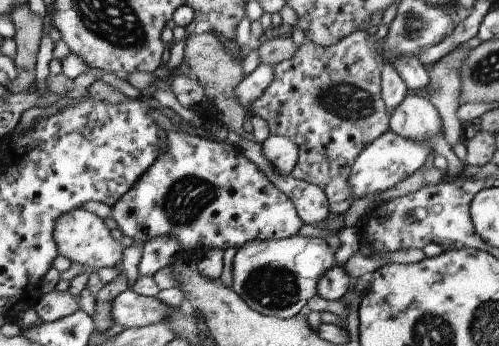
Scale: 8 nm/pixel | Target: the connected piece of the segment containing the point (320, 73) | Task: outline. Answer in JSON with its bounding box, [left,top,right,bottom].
[251,25,390,215]

